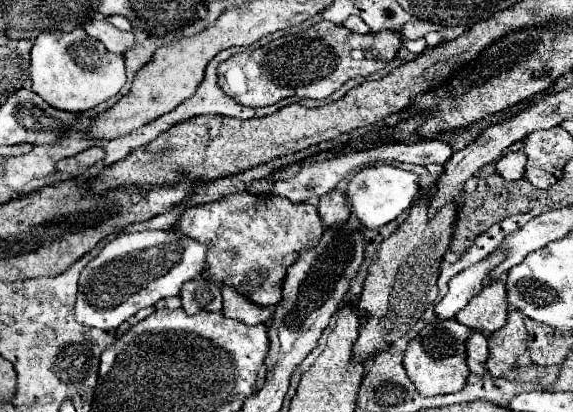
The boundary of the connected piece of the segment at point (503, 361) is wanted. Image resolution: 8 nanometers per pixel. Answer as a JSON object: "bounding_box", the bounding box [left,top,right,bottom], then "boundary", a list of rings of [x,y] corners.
{"bounding_box":[487,311,527,377],"boundary":[[[511,311],[505,327],[489,335],[489,361],[487,371],[493,377],[503,377],[511,371],[527,349],[527,329],[523,325],[521,311]]]}

